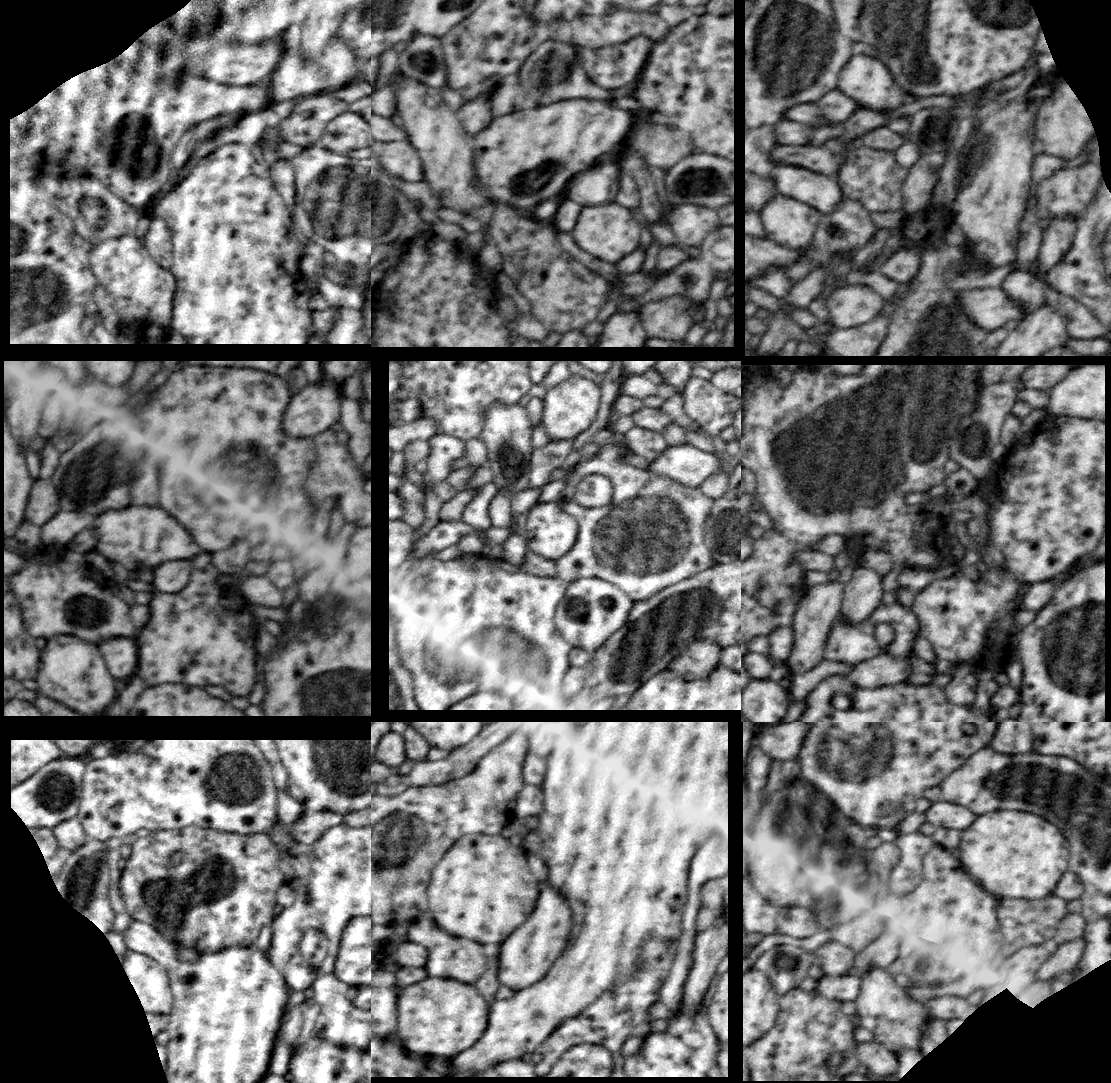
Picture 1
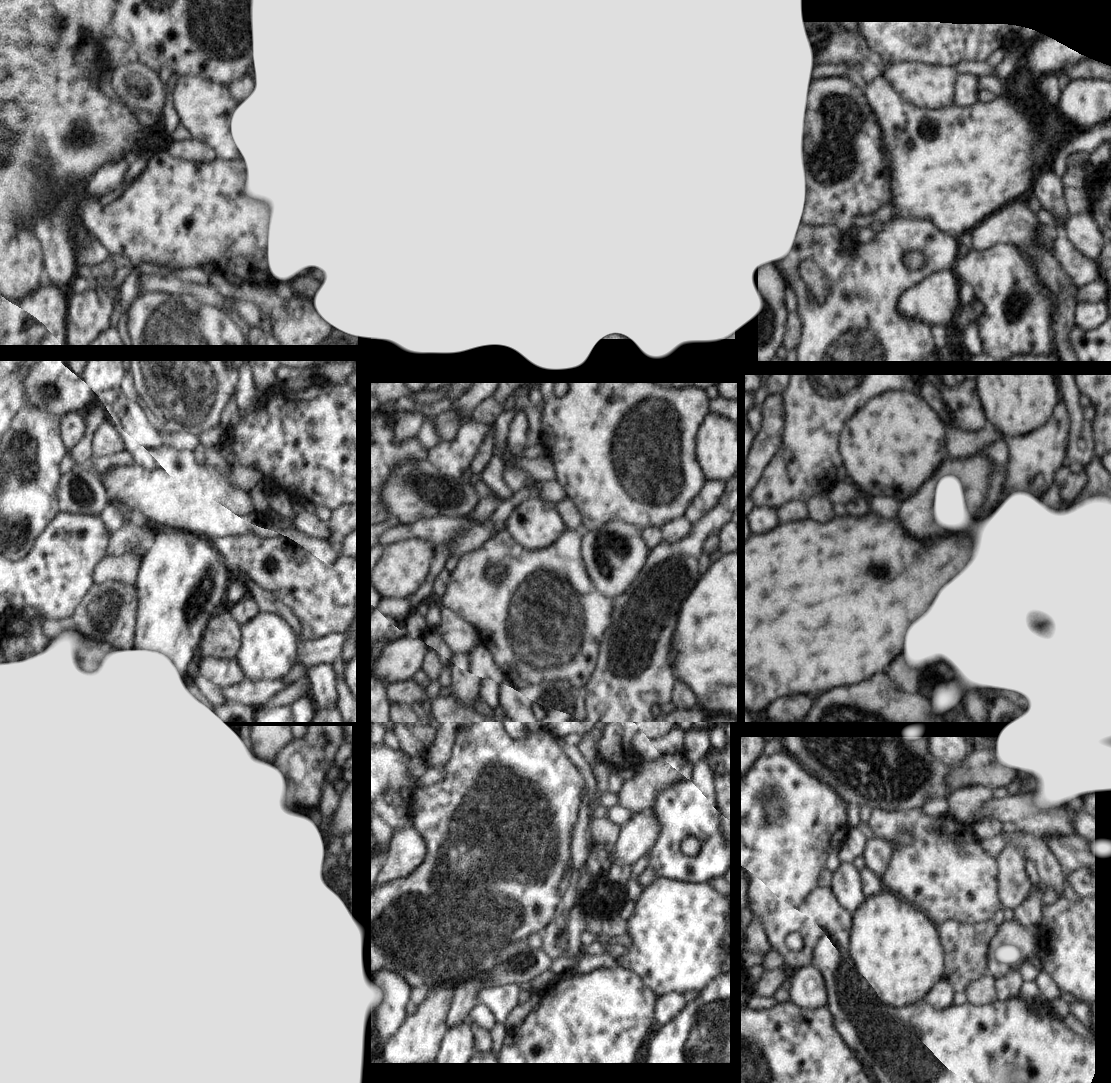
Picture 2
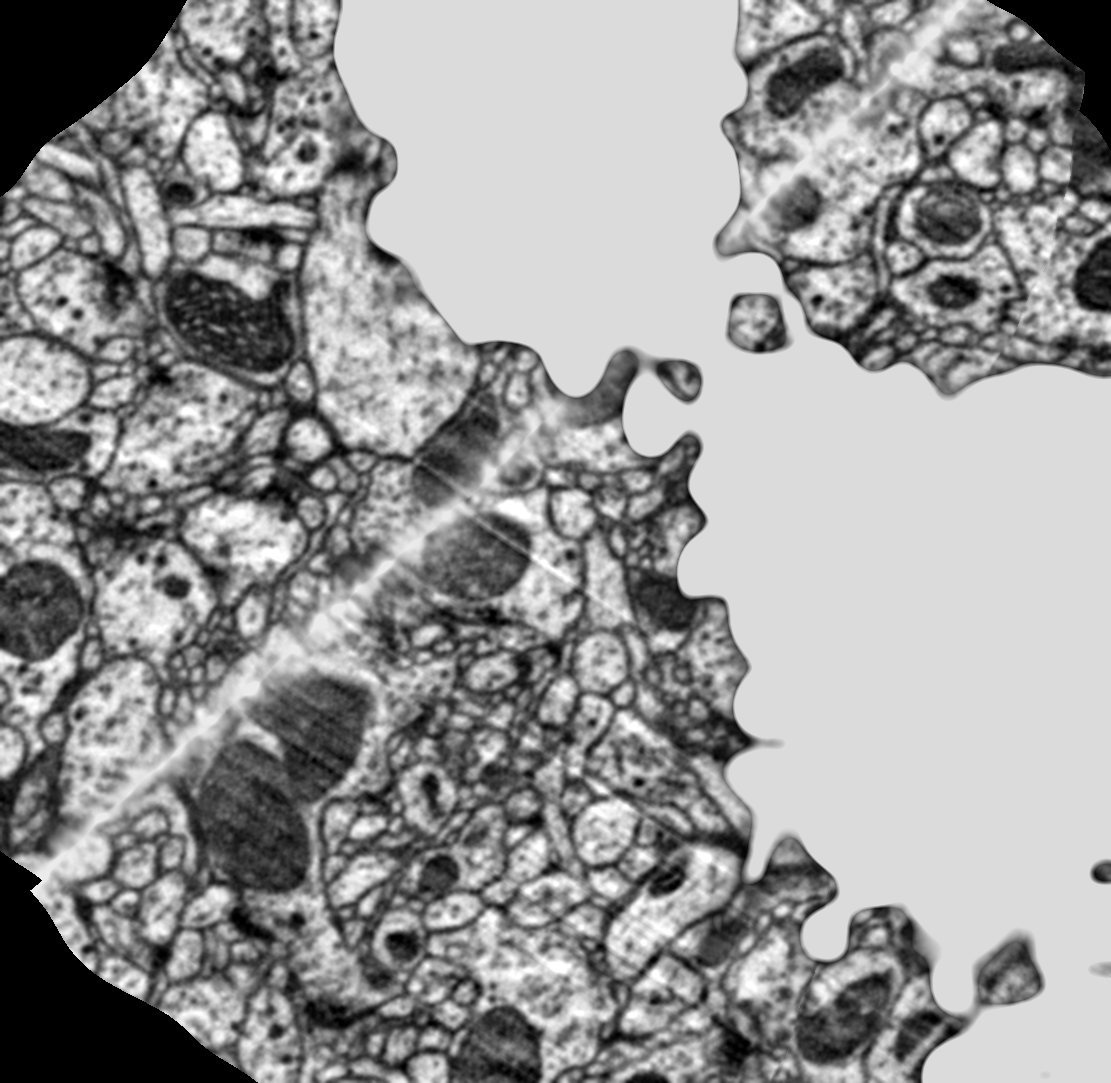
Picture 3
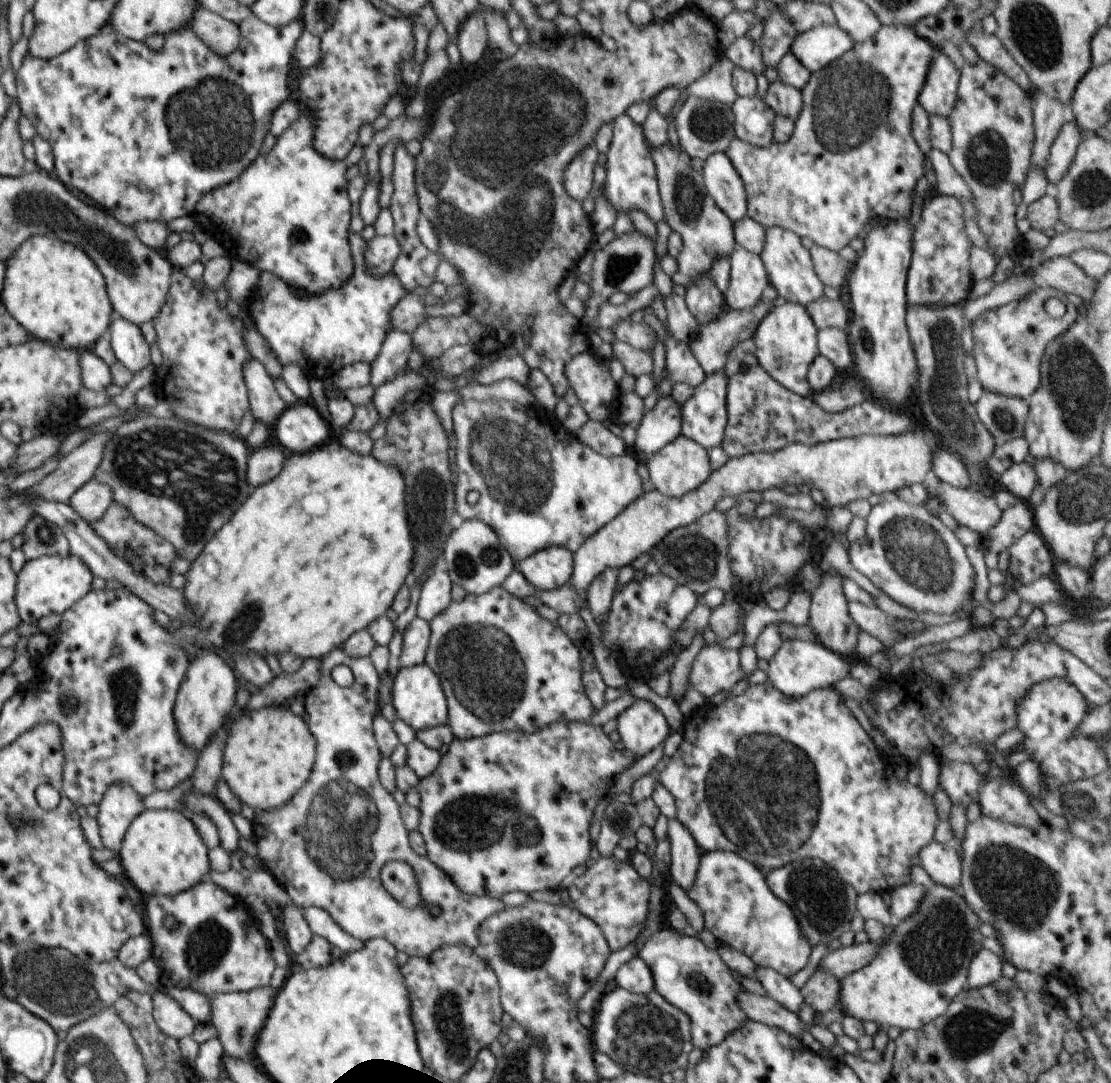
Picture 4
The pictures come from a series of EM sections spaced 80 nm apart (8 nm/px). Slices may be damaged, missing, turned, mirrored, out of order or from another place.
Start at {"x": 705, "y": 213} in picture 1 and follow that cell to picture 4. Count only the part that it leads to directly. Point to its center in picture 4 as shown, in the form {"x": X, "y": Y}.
{"x": 749, "y": 281}

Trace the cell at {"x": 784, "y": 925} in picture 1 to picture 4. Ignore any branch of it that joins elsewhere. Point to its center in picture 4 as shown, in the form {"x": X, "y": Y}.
{"x": 91, "y": 502}

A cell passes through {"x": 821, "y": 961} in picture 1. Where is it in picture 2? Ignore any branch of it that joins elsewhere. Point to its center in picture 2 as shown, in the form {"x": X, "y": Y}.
{"x": 992, "y": 768}

